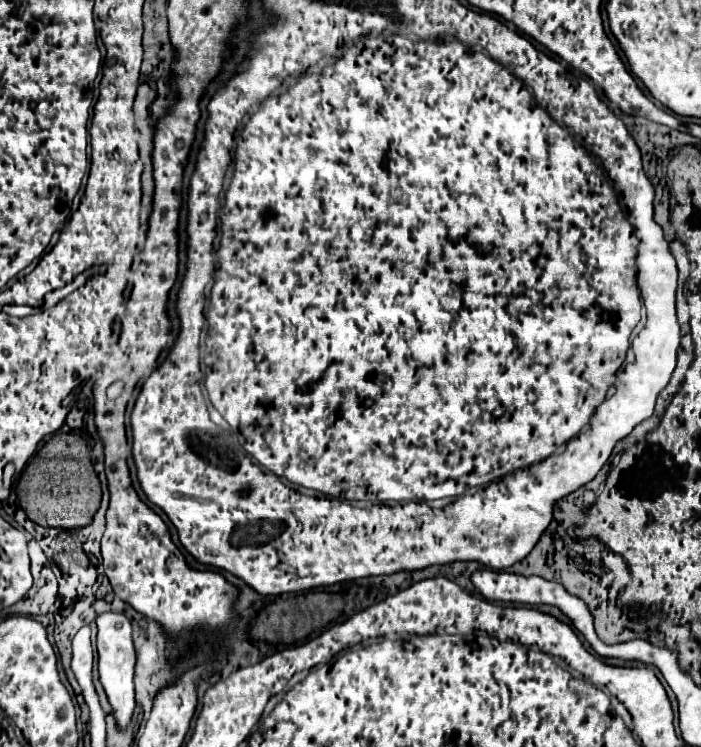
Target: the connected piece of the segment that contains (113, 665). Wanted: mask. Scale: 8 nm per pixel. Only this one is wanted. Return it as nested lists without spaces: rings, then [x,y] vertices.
[[[106,612],[96,618],[98,624],[98,672],[100,672],[100,684],[104,686],[104,692],[108,696],[110,706],[114,708],[114,718],[120,730],[126,730],[130,726],[136,702],[134,702],[134,646],[132,646],[132,626],[130,620],[124,614]]]

